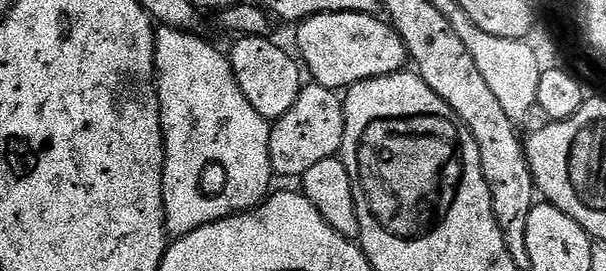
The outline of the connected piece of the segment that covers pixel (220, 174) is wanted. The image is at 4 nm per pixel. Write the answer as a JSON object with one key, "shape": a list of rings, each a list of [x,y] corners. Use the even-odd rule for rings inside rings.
{"shape":[[[174,27],[156,28],[155,69],[157,96],[161,106],[161,128],[165,138],[163,169],[163,201],[165,229],[170,236],[180,237],[208,223],[251,211],[265,202],[270,194],[269,182],[275,179],[269,152],[270,120],[255,113],[251,101],[239,89],[228,54],[212,47],[193,31],[177,31]]]}

